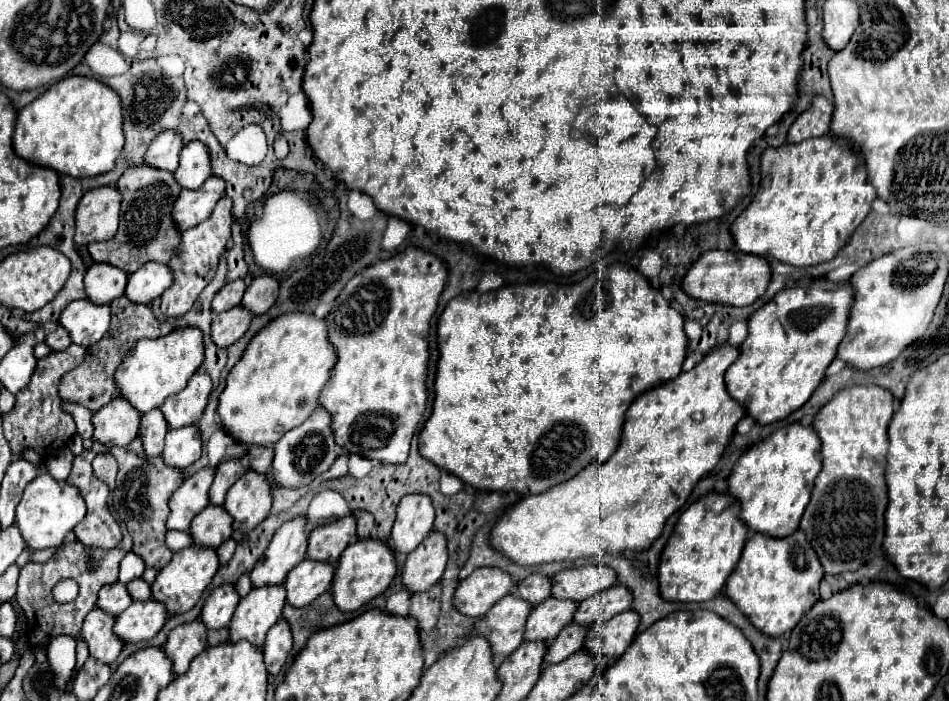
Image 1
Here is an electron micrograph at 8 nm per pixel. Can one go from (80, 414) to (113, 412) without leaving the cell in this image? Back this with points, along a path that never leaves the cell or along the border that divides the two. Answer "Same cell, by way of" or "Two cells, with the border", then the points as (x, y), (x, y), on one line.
Two cells, with the border (93, 412), (91, 418), (92, 425), (94, 428), (93, 438)

